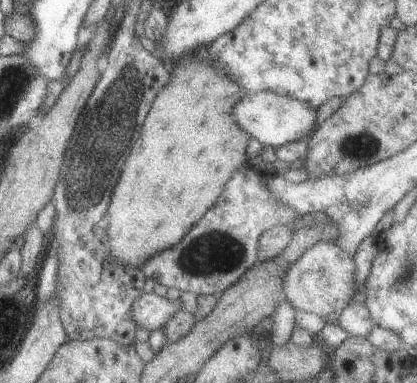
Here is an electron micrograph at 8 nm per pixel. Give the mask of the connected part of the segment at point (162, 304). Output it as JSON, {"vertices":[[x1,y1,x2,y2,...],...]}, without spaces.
{"vertices":[[145,294,134,307,134,320,149,332,165,329,172,318,185,309,185,302,169,300,159,294]]}

